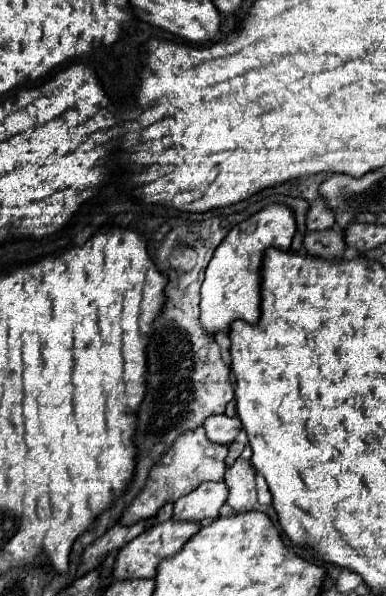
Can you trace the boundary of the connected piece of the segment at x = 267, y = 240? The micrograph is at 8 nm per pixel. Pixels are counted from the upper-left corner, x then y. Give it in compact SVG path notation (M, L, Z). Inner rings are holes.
M269 203L249 219L235 225L227 237L215 249L207 269L205 281L201 285L201 325L207 333L227 331L231 321L245 319L257 323L261 315L261 295L259 295L259 267L261 257L267 247L289 249L295 235L295 213L283 203Z

